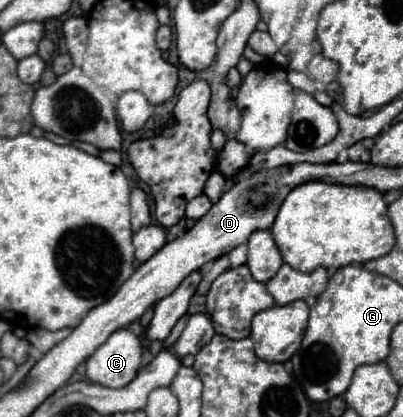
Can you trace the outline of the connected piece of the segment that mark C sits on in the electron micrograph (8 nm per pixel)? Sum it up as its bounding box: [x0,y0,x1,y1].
[87,329,141,387]

